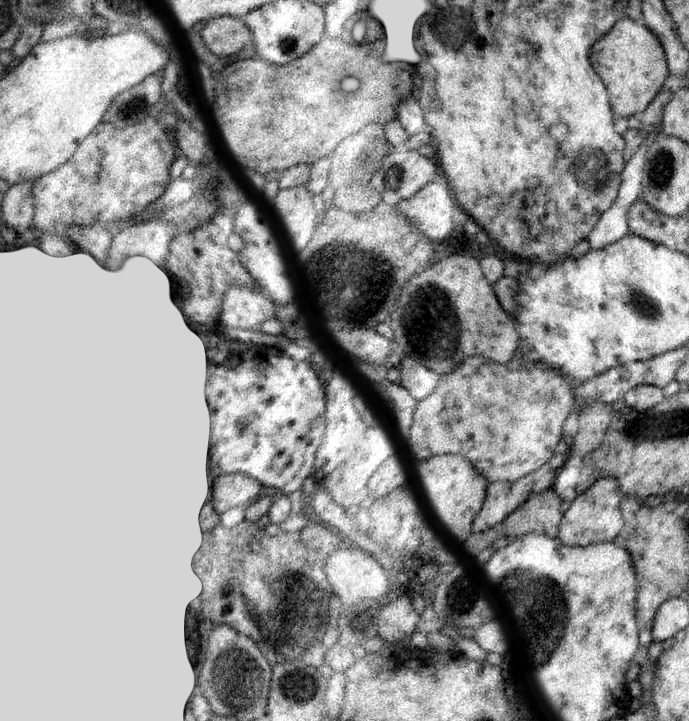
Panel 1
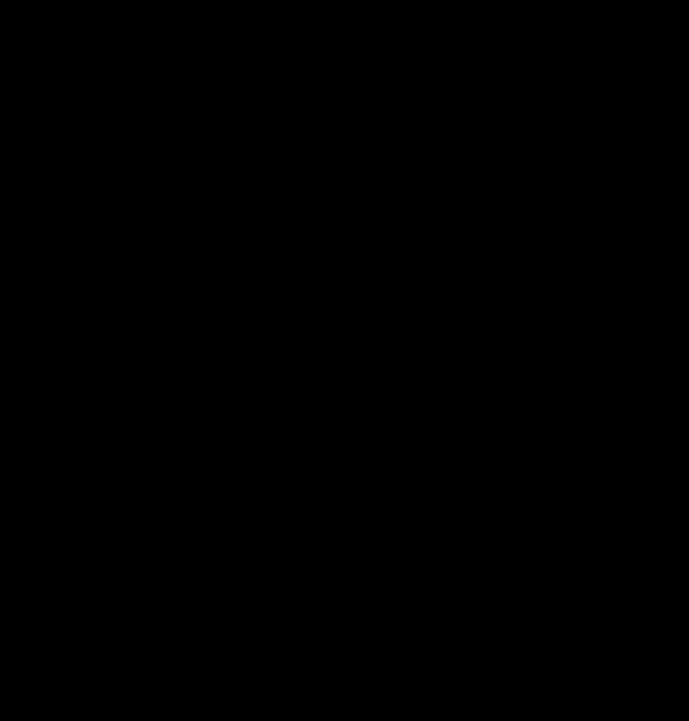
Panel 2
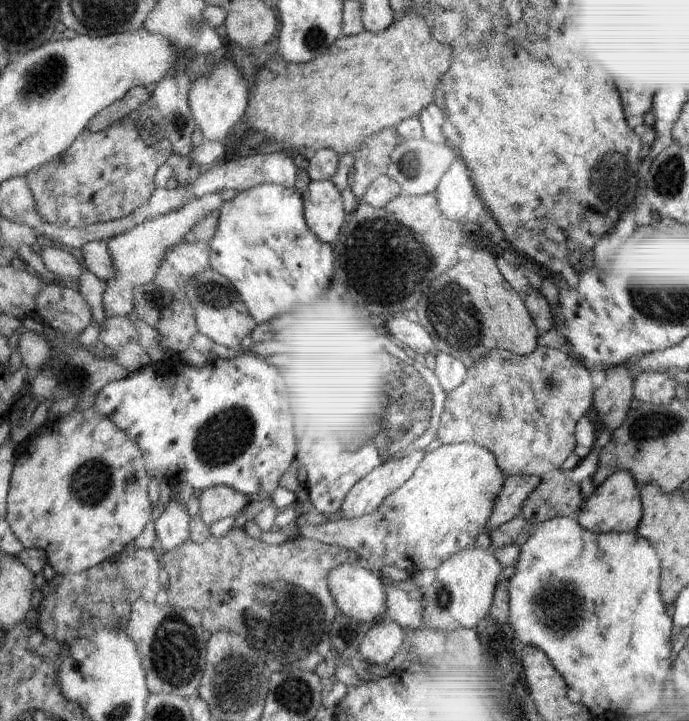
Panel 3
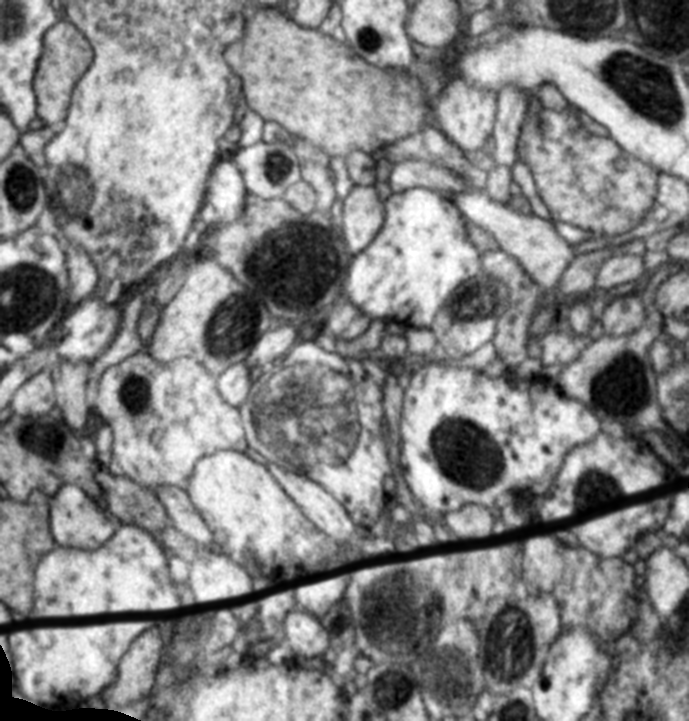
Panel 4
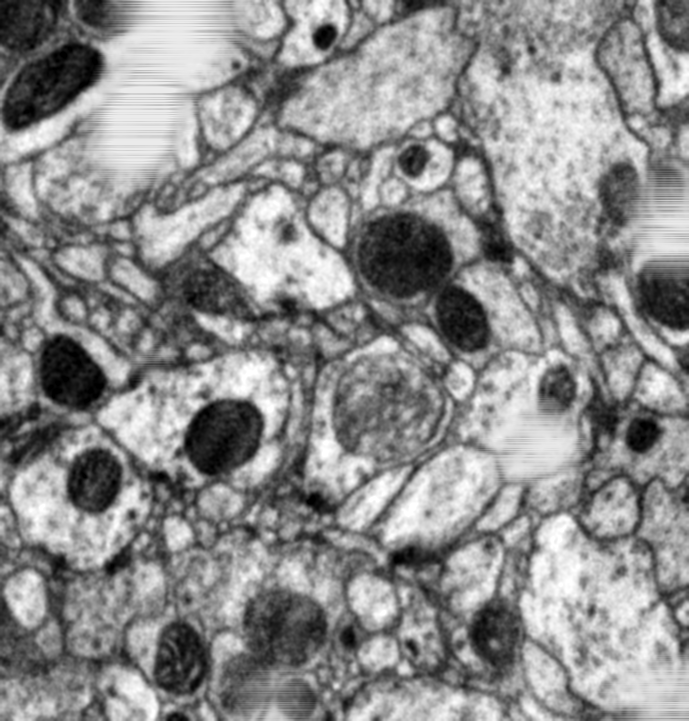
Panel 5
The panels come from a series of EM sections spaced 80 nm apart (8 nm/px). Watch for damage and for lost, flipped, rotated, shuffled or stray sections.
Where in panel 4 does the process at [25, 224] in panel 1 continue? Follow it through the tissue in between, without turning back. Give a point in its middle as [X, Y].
[673, 201]

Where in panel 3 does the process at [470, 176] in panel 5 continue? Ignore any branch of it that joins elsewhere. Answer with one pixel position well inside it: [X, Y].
[454, 192]

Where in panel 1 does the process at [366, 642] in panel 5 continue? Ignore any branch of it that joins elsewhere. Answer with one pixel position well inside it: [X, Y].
[398, 620]

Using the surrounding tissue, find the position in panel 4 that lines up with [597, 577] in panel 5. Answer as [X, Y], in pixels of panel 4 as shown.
[94, 593]

